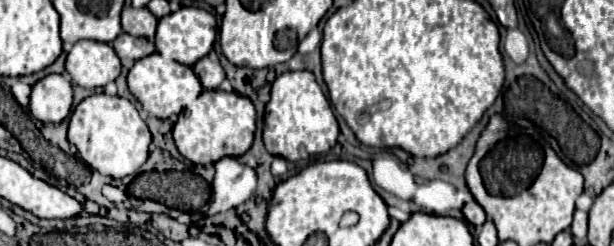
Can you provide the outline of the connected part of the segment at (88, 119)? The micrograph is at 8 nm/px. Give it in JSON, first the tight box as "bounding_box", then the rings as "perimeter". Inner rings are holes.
{"bounding_box":[68,93,152,179],"perimeter":[[[96,93],[82,99],[70,115],[68,141],[78,149],[80,159],[94,171],[122,179],[136,175],[140,165],[148,159],[148,145],[152,141],[148,125],[142,121],[138,109],[124,97]]]}

